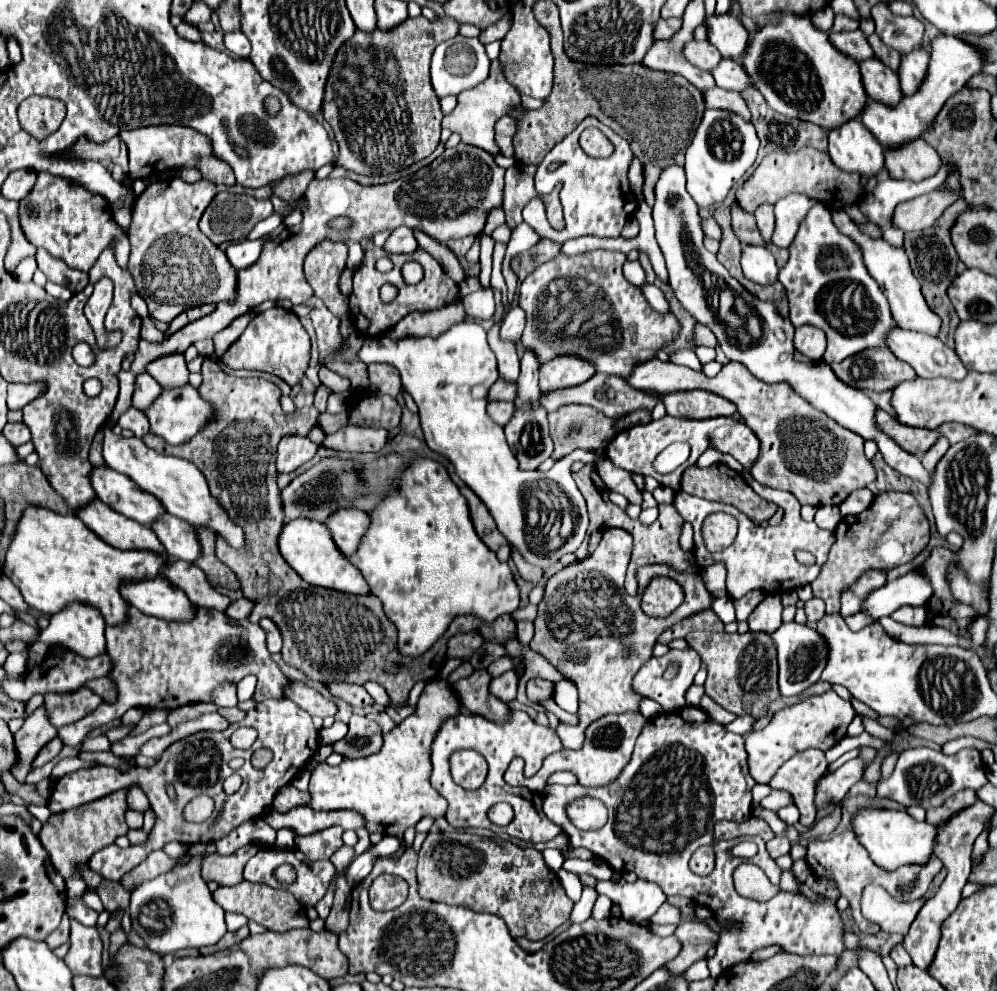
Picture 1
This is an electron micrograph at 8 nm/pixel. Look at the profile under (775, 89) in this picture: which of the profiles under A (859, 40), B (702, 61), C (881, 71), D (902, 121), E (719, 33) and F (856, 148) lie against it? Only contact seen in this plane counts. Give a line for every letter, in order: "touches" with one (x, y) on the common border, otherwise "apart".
A: touches (840, 50)
B: apart
C: touches (862, 82)
D: touches (862, 108)
E: touches (746, 47)
F: touches (843, 123)

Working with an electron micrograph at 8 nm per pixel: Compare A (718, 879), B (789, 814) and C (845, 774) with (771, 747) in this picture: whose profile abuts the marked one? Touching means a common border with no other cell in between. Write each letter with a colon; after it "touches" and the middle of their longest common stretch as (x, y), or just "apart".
A: touches (747, 761)
B: apart
C: apart

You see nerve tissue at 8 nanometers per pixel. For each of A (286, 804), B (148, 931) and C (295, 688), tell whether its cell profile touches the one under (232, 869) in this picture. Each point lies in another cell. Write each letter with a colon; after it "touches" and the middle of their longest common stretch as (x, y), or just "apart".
A: apart
B: touches (201, 867)
C: apart

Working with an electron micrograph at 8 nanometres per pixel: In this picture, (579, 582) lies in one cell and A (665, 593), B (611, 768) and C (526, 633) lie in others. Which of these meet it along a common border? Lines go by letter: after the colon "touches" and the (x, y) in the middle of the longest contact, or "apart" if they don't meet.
A: touches (671, 611)
B: touches (611, 713)
C: touches (533, 633)

